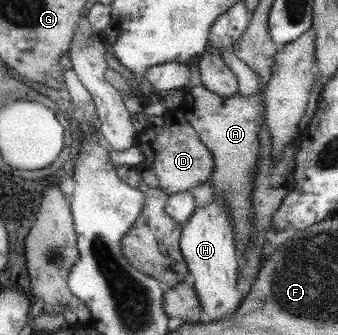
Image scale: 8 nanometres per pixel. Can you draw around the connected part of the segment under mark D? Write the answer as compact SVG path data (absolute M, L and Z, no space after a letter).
M177 106L166 109L163 124L159 127L149 126L136 135L135 145L143 154L143 166L150 167L157 180L159 188L167 195L190 191L196 184L206 182L213 171L213 156L199 141L195 130L184 118L182 110Z

